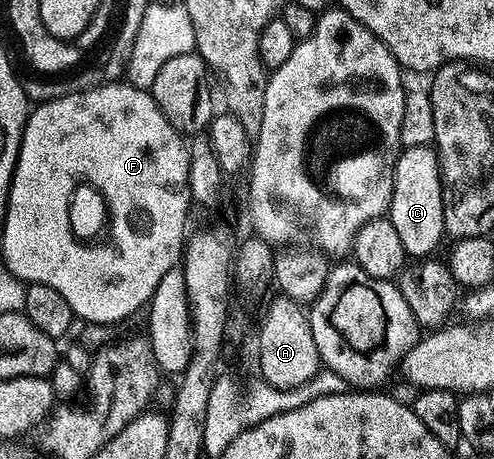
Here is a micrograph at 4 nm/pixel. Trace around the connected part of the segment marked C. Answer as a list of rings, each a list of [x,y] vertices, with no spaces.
[[[415,146],[405,148],[398,155],[397,164],[393,168],[393,197],[389,203],[387,213],[389,219],[399,233],[403,241],[403,250],[409,258],[429,258],[434,255],[437,243],[441,236],[446,235],[445,223],[443,222],[443,194],[441,193],[441,168],[437,164],[437,153],[429,146]]]

